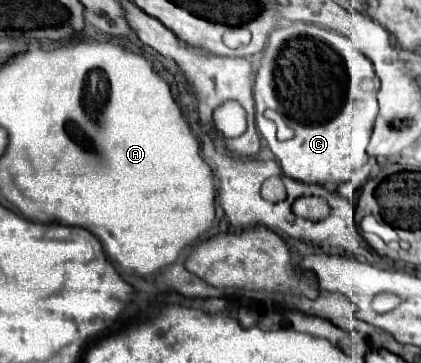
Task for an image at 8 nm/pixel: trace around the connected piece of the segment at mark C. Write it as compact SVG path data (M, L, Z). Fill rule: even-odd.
M294 22L292 26L274 30L264 48L254 82L256 128L288 178L306 184L338 186L350 182L352 172L368 162L366 146L378 114L378 88L380 80L372 70L372 62L368 62L348 38L314 24ZM266 108L272 108L286 118L288 126L296 132L294 138L284 142L276 140L274 122L262 116Z

